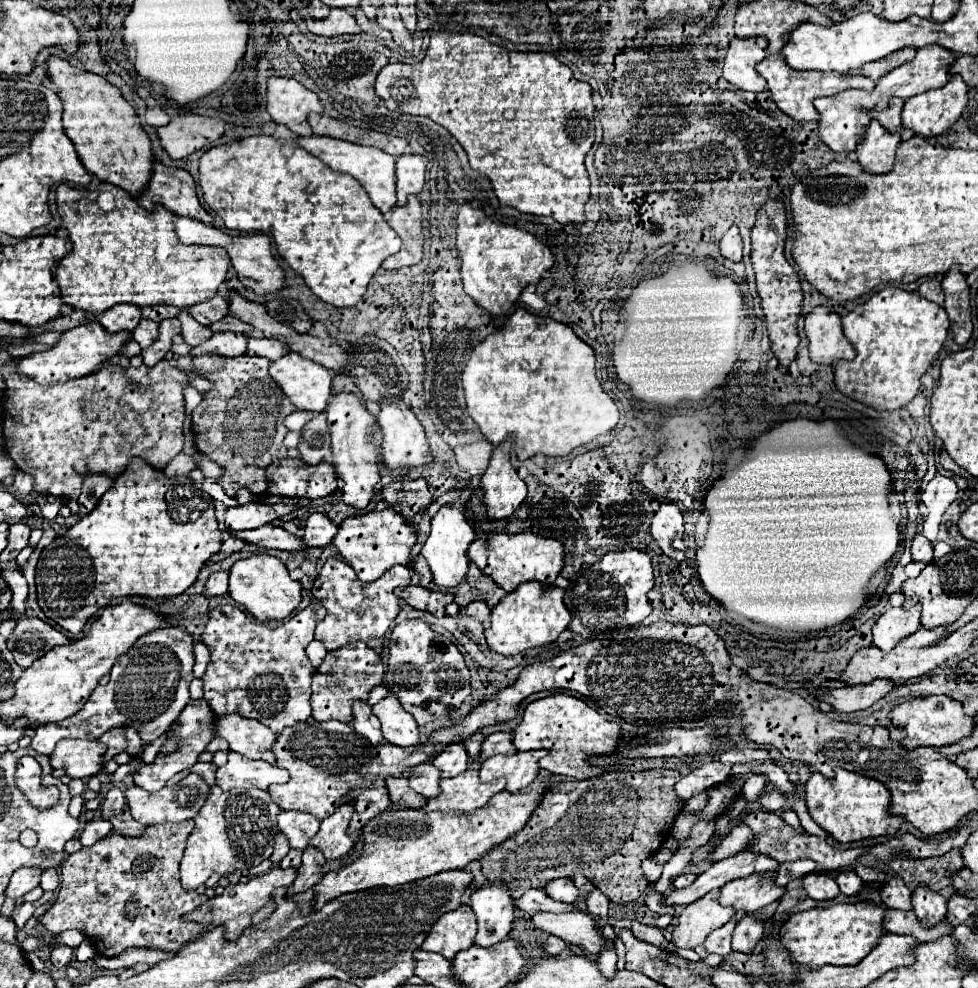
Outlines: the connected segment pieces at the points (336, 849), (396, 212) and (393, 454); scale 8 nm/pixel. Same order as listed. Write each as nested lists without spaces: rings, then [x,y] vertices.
[[[353,801],[337,807],[337,811],[333,815],[329,815],[327,819],[321,821],[317,835],[311,839],[309,845],[323,849],[325,859],[343,857],[353,849],[355,841],[353,841],[353,837],[347,835],[347,827],[349,827],[349,821],[351,821],[353,807],[355,807]]]
[[[411,195],[403,207],[395,205],[389,213],[385,213],[385,219],[403,239],[403,247],[399,253],[387,257],[381,263],[381,267],[401,269],[405,265],[419,263],[423,251],[423,231],[421,231],[421,205],[417,197]]]
[[[383,397],[379,401],[379,407],[381,411],[377,415],[377,425],[381,427],[381,433],[383,433],[383,445],[381,445],[383,463],[391,469],[393,467],[417,467],[417,465],[429,463],[433,459],[429,451],[429,443],[425,439],[423,425],[419,423],[411,407],[403,403],[401,397]]]

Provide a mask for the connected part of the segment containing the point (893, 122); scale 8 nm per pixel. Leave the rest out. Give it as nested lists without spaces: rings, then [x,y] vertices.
[[[893,97],[889,101],[889,109],[879,113],[879,115],[871,115],[873,119],[877,119],[883,127],[887,127],[891,133],[897,133],[903,129],[903,123],[901,123],[901,109],[903,109],[903,99],[899,97]]]

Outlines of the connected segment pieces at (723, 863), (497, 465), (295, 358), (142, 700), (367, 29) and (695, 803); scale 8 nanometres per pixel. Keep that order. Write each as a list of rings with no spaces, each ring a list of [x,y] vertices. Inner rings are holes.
[[[739,851],[737,855],[731,855],[727,859],[715,861],[707,871],[703,871],[695,883],[691,883],[685,889],[675,889],[671,895],[663,897],[665,905],[689,905],[695,899],[701,899],[705,893],[719,889],[721,885],[749,877],[753,873],[767,873],[777,871],[779,863],[763,853],[751,853],[751,851]]]
[[[505,439],[495,447],[489,467],[479,479],[481,501],[489,519],[511,517],[527,497],[527,487],[511,465],[511,445],[511,439]]]
[[[297,353],[273,361],[269,375],[297,409],[321,413],[331,397],[331,371]]]
[[[167,627],[167,629],[139,637],[139,641],[133,645],[131,653],[119,657],[119,661],[115,663],[115,669],[111,669],[109,685],[97,687],[91,693],[89,701],[83,705],[83,709],[77,711],[75,715],[67,717],[65,721],[39,725],[35,729],[31,747],[37,753],[51,755],[57,741],[61,741],[65,737],[97,739],[99,735],[103,735],[105,731],[109,731],[113,727],[133,727],[139,731],[139,735],[145,743],[151,743],[157,737],[161,737],[173,725],[173,721],[179,717],[183,707],[189,703],[189,683],[193,679],[193,663],[195,663],[193,639],[191,639],[191,635],[185,637],[187,641],[191,641],[191,649],[187,643],[187,651],[185,651],[185,647],[181,649],[183,637],[179,633],[187,633],[187,631],[183,627]],[[159,633],[167,633],[167,635],[163,635],[165,637],[163,643],[161,643]],[[177,639],[179,639],[179,643],[177,643]],[[145,653],[151,653],[147,659],[147,665],[145,665]]]
[[[356,8],[353,16],[358,25],[361,27],[362,31],[364,31],[365,33],[375,35],[376,37],[383,40],[393,40],[393,35],[391,35],[391,31],[383,29],[383,27],[381,27],[379,23],[377,23],[377,16],[374,20],[370,20],[365,16],[360,8]]]
[[[707,791],[703,793],[699,793],[699,795],[695,795],[684,803],[683,810],[689,811],[690,813],[697,813],[697,811],[701,811],[703,807],[705,807],[705,803],[707,802]]]

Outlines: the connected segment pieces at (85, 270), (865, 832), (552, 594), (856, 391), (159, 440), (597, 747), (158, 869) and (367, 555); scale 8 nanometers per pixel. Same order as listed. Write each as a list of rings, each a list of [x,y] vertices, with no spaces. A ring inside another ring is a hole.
[[[61,183],[57,187],[57,209],[65,229],[69,231],[69,239],[73,241],[73,249],[61,259],[55,271],[63,303],[69,303],[71,307],[89,313],[103,313],[119,303],[133,303],[139,307],[157,305],[157,303],[191,307],[213,297],[221,287],[221,283],[225,281],[227,269],[231,267],[227,251],[223,247],[179,243],[175,235],[171,211],[159,209],[159,205],[153,211],[147,211],[139,207],[137,201],[127,191],[113,185],[111,191],[115,195],[115,209],[101,211],[95,203],[97,191],[75,189],[67,183]]]
[[[841,767],[835,769],[835,777],[831,779],[823,777],[817,771],[811,773],[811,777],[805,783],[805,801],[813,821],[819,827],[823,827],[839,843],[893,835],[905,821],[901,815],[893,815],[889,811],[891,793],[881,781],[863,777],[859,773],[853,773]]]
[[[539,581],[521,583],[515,591],[507,593],[491,611],[491,627],[485,639],[491,651],[501,655],[517,655],[529,647],[553,643],[569,625],[571,613],[563,603],[565,591],[555,585],[541,585]]]
[[[897,287],[873,293],[865,303],[843,315],[841,325],[857,357],[835,365],[835,385],[841,393],[877,411],[905,407],[917,395],[919,377],[931,365],[949,333],[949,317],[943,307],[927,301],[917,291]]]
[[[17,359],[9,361],[1,367],[3,379],[7,383],[5,399],[3,399],[3,437],[5,449],[15,465],[35,477],[33,489],[41,495],[55,495],[65,499],[79,499],[81,485],[89,475],[107,475],[115,479],[127,465],[131,457],[141,457],[149,461],[149,465],[157,469],[165,469],[165,465],[175,459],[183,449],[183,389],[189,387],[187,373],[169,365],[167,359],[161,359],[157,365],[147,367],[107,367],[99,369],[81,379],[65,381],[65,383],[45,383],[39,385],[29,377],[15,373]],[[77,461],[85,461],[87,471],[79,473],[73,465]]]
[[[565,693],[549,695],[537,701],[531,701],[523,711],[519,725],[513,729],[513,745],[517,751],[531,751],[531,749],[547,749],[547,757],[541,759],[539,767],[573,779],[589,779],[601,775],[603,767],[593,767],[587,763],[589,755],[603,755],[613,753],[621,739],[621,727],[613,721],[607,721],[595,709],[585,705],[581,699]]]
[[[193,821],[183,823],[163,823],[147,827],[145,835],[131,839],[119,833],[109,833],[105,839],[97,841],[91,847],[83,847],[79,853],[67,855],[61,863],[61,889],[57,901],[41,917],[41,923],[49,933],[61,933],[67,929],[85,931],[91,937],[91,943],[99,955],[117,957],[129,947],[149,947],[163,951],[179,951],[183,945],[201,937],[209,925],[187,921],[185,915],[201,907],[207,897],[187,893],[179,881],[179,863],[185,853],[187,837],[193,831]]]
[[[383,509],[383,511],[369,511],[365,515],[347,517],[339,525],[339,531],[333,539],[333,547],[355,569],[361,581],[371,583],[387,569],[391,569],[395,563],[409,565],[411,563],[409,549],[415,541],[417,541],[415,531],[405,523],[405,519],[393,509]]]

